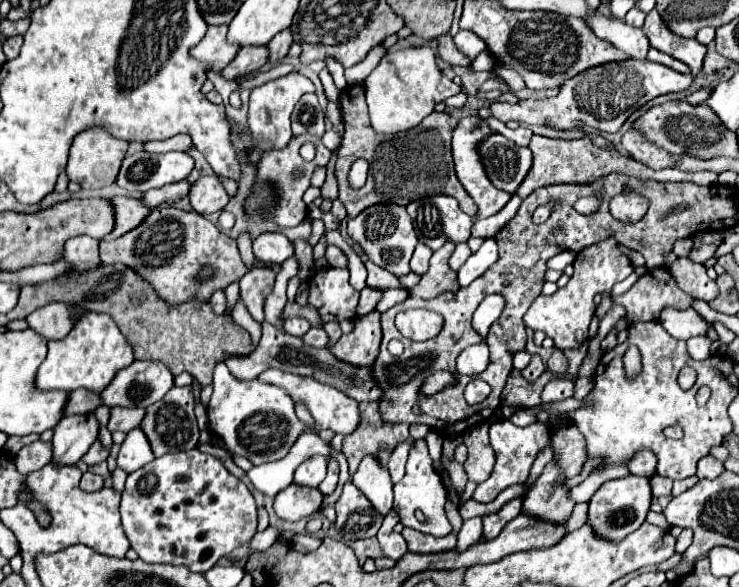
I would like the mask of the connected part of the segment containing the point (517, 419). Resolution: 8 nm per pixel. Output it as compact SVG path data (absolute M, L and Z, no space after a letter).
M542 405L538 408L522 409L511 416L509 419L514 425L519 427L527 426L536 421L536 415L542 408Z

